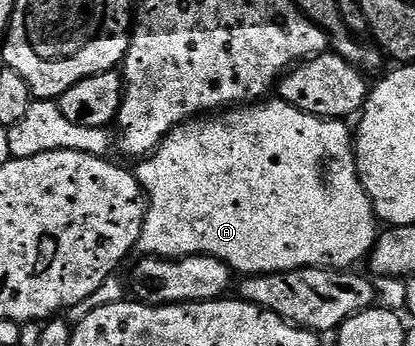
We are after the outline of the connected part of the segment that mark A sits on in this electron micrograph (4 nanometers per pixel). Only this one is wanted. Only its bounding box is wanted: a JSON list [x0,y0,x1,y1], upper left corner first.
[135,98,379,276]

